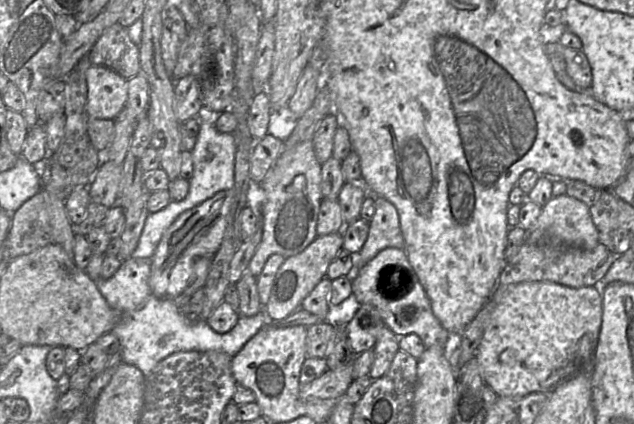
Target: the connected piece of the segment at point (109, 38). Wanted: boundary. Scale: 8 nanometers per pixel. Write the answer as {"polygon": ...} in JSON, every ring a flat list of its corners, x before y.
{"polygon":[[119,23,108,28,88,53,92,65,107,67,126,80,141,71,140,49,130,39,127,31]]}

